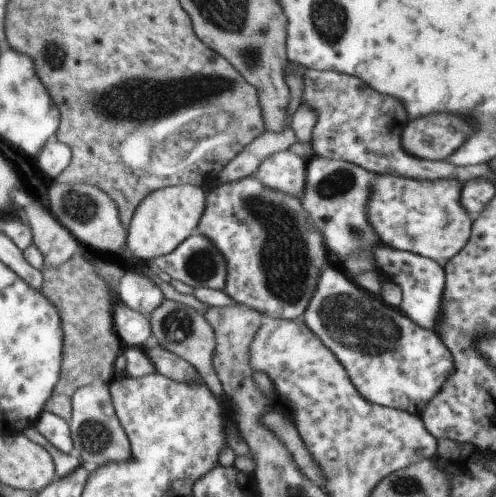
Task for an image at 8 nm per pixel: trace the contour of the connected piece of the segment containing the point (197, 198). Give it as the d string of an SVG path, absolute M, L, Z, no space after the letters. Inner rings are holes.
M183 184L163 187L143 198L126 226L126 247L137 262L154 260L169 254L190 236L205 208L206 196L197 185Z

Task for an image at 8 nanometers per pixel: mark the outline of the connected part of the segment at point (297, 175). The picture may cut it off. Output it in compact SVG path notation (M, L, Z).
M287 150L266 158L254 176L270 189L300 197L306 182L306 159Z

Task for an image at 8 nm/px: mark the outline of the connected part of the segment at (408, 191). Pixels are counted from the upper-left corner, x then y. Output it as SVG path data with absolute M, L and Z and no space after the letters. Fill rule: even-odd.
M380 174L374 175L369 190L364 213L383 245L430 258L439 266L465 246L473 219L462 207L461 183L457 179L424 181Z

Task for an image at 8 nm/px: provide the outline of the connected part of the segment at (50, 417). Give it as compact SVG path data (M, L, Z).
M42 411L41 416L34 421L33 425L38 434L43 435L55 450L63 454L69 454L72 448L72 440L66 421L53 413Z

